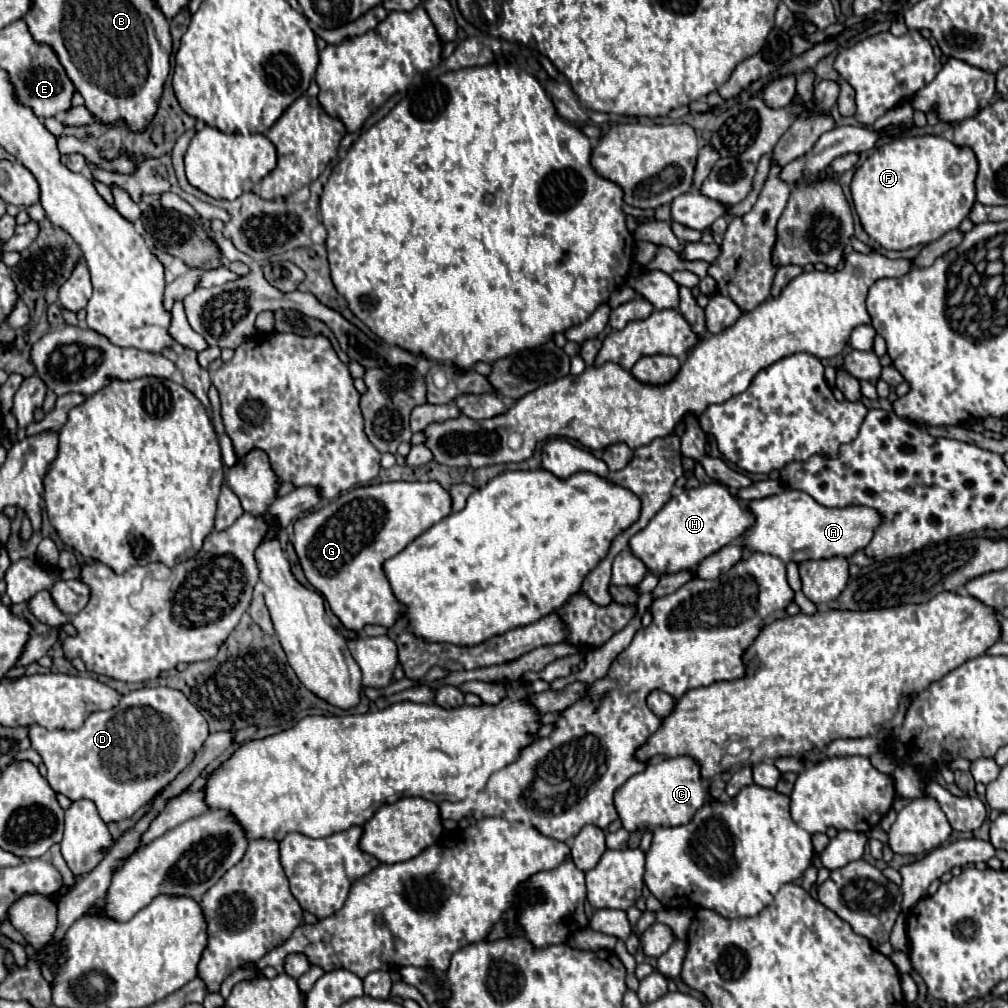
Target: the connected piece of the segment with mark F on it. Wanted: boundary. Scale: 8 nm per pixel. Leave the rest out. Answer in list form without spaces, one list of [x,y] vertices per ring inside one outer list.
[[[902,137],[878,147],[856,169],[850,193],[870,239],[884,249],[906,251],[940,239],[968,217],[974,205],[976,171],[974,153],[958,149],[944,137]]]

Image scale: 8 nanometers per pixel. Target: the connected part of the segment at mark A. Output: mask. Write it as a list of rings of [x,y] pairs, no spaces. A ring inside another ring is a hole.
[[[786,489],[780,495],[756,499],[748,503],[748,511],[754,515],[754,525],[742,535],[742,547],[746,551],[758,551],[780,557],[784,563],[802,563],[808,559],[828,559],[828,557],[850,557],[854,551],[864,549],[874,529],[880,525],[882,517],[870,507],[846,507],[828,509],[818,505],[810,495],[794,489]]]

